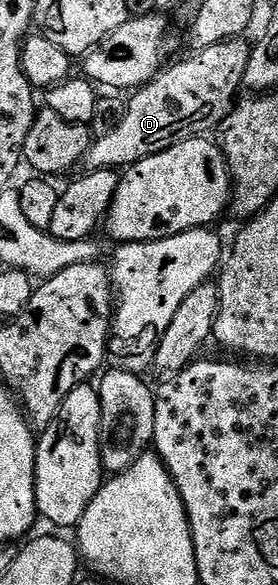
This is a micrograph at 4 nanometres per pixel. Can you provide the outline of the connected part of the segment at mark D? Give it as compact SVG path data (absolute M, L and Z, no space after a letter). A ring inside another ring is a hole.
M243 39L222 41L213 47L205 47L192 52L190 54L192 57L187 57L184 61L177 62L176 65L168 64L152 81L139 86L130 94L127 101L125 119L121 119L121 123L117 123L117 127L113 127L109 135L95 137L92 140L85 158L85 164L88 165L86 168L91 171L97 169L122 171L149 155L157 155L165 151L176 141L188 141L191 137L210 134L211 128L212 132L216 127L222 125L236 104L235 92L244 88L243 76L245 67L249 67L252 51L252 46L246 45L245 42L246 40Z

